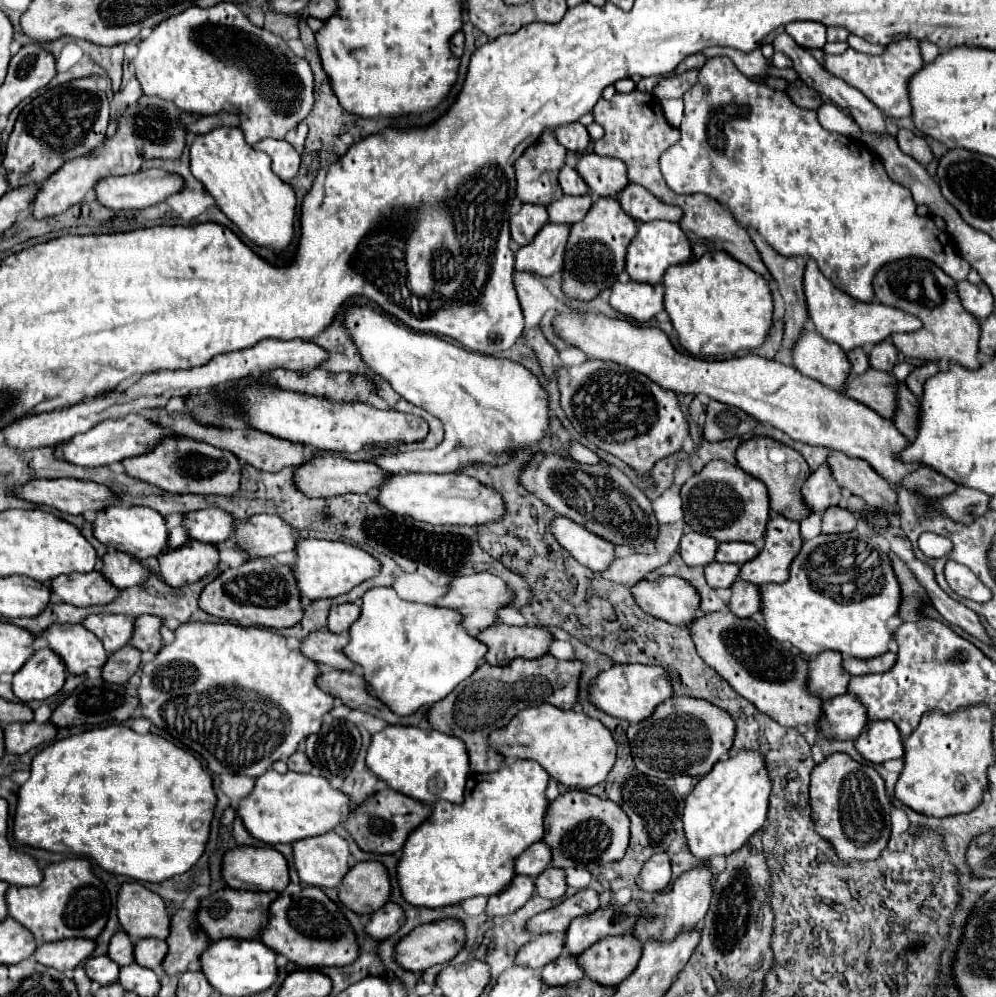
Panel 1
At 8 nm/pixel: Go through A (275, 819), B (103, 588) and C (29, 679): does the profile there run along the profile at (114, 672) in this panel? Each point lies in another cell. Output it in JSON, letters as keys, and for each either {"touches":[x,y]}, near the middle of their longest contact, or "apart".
{"A":"apart","B":"apart","C":"apart"}

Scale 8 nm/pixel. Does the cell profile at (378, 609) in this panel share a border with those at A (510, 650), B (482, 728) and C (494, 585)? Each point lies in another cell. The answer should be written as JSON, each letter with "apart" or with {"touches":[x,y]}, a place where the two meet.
{"A":{"touches":[483,644]},"B":{"touches":[453,689]},"C":{"touches":[456,613]}}

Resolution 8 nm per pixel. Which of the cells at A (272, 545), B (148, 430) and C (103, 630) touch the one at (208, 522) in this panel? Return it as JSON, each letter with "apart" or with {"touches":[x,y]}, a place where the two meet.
{"A":{"touches":[232,530]},"B":"apart","C":"apart"}

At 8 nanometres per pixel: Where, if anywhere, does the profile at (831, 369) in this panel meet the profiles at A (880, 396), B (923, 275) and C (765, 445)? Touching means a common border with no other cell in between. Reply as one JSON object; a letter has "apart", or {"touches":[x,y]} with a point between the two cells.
{"A":{"touches":[845,382]},"B":"apart","C":"apart"}

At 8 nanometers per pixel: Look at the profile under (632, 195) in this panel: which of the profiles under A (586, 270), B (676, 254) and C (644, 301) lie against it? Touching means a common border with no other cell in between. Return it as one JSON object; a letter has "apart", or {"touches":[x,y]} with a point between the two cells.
{"A":{"touches":[626,212]},"B":{"touches":[659,219]},"C":"apart"}

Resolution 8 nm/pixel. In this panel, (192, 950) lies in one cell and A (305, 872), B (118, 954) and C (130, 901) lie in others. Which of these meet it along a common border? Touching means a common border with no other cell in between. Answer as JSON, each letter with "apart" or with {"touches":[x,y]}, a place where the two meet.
{"A":"apart","B":"apart","C":{"touches":[168,929]}}

